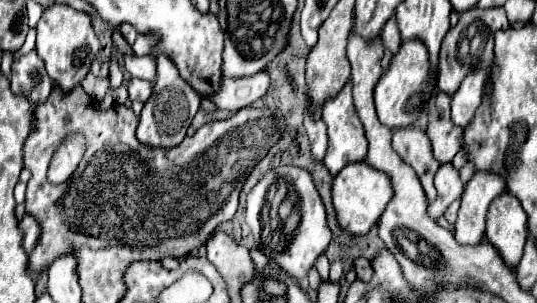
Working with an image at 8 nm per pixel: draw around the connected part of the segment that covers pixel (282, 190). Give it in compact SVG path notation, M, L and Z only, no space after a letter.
M279 166L269 170L257 182L253 192L247 196L247 224L255 236L257 248L295 280L307 276L309 268L331 242L331 230L327 228L325 208L317 188L309 172L297 166Z

